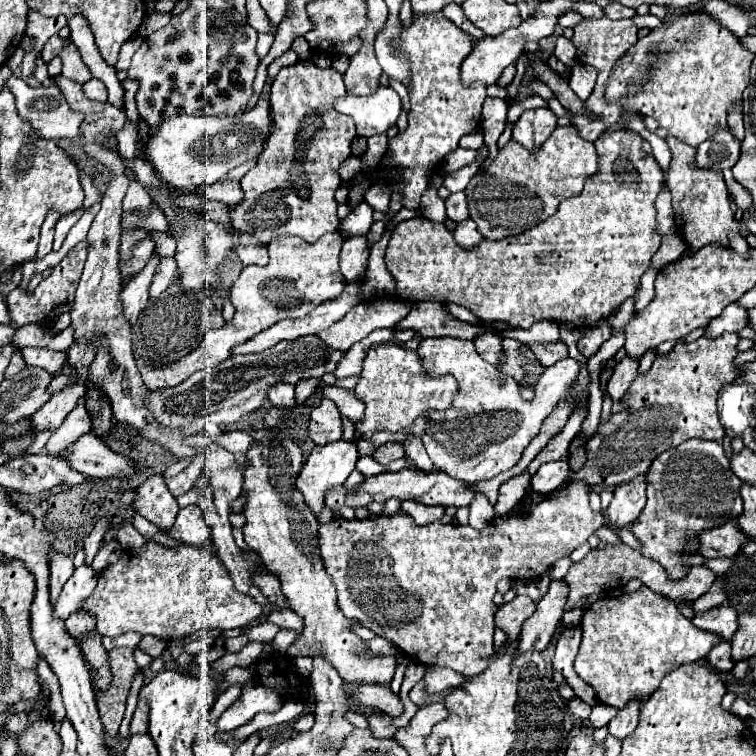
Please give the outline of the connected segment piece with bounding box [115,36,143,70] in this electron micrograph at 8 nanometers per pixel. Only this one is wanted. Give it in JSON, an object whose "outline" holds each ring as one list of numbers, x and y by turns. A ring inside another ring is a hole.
{"outline":[[135,36,135,38,131,38,129,42,123,44,121,54,119,54,119,62,115,64,117,70,127,70,127,68,129,68,131,58,133,58,133,52,139,50,139,44,143,44,143,36]]}

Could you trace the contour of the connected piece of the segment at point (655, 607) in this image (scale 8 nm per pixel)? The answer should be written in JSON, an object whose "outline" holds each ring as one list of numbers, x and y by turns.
{"outline":[[641,586,637,592,631,594,605,596,593,602,583,614,581,628,583,640,579,646,579,654,575,658,575,672,583,682,587,682,595,690,595,696,601,704,613,708,625,708,629,700,645,702,655,692,663,676,667,676,667,672,673,672,675,668,679,668,679,664,705,660,707,652,715,644,719,644,719,640,723,640,723,636,719,634,695,628,691,620,677,610,671,598,651,592,647,586]]}

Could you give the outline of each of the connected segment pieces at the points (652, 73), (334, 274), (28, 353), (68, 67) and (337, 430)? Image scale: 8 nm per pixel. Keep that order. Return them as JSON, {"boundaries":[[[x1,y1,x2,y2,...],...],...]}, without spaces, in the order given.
{"boundaries":[[[701,12,685,14,661,28,651,30,615,64,611,80,607,82,605,98,609,102,621,102,625,112,655,118,669,134,683,140,689,146,699,146,713,136,715,126,725,126,727,108,741,100,743,90,749,84,749,68,753,54,741,46,739,38,727,32,717,20,703,16]],[[339,232,323,234,315,244,307,244,299,236,285,236,269,244,269,264,265,268,247,266,231,286,231,302,235,306,235,316,221,330,209,332,197,350,187,358,167,364,163,368,151,368,147,360,139,360,137,368,149,390,161,392,163,388,173,388,187,380,191,374,221,364,231,356,237,344,251,340,255,334,267,330,283,318,301,318,325,300,331,300,343,292,347,280,339,270,339,252,343,238]],[[21,348,23,360,29,366,41,366,51,374,61,374,61,370,67,364,67,354,65,352,57,352,57,350,49,350,49,348]],[[75,46,63,48,59,58,63,60,63,76,65,78,71,78,71,80,75,80,79,84,85,84,85,82,89,82,93,78,91,70,85,66,85,62,81,60,81,56,79,56]],[[323,400,309,416,309,436,315,444,327,444,343,436,343,422,337,406,331,400]]]}

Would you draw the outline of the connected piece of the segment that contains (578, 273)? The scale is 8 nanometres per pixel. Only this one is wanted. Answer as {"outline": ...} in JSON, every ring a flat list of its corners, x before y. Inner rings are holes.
{"outline":[[609,130,595,142,599,170,589,176,579,196,563,200,559,210,539,226,503,240,487,240,473,250,459,248,445,224,429,222,421,216,397,224,387,250,385,266,395,280,393,294,407,302,459,304,471,310,479,322,507,322,513,328,531,328,539,320,557,320,591,328,611,316,625,298,633,296,641,274,651,266,651,256,661,246,657,232,655,198,663,188,663,170,653,158,651,146,639,134,627,130]]}

